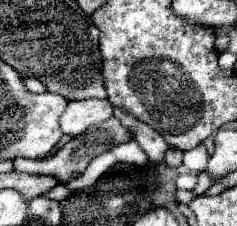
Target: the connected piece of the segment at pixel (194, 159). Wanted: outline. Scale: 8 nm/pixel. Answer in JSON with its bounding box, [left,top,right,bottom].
[183,145,209,173]

